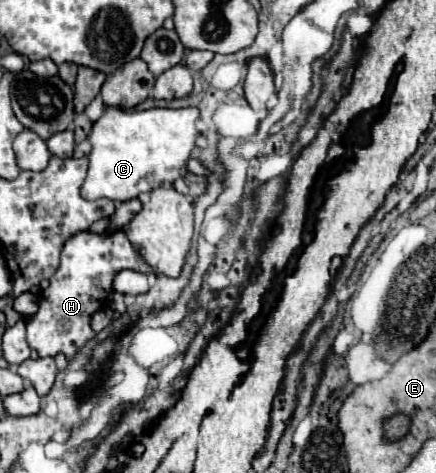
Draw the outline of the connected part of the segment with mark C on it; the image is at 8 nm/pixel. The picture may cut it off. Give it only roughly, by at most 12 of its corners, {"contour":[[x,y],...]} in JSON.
{"contour":[[106,108],[82,196],[126,202],[186,174],[198,108]]}

